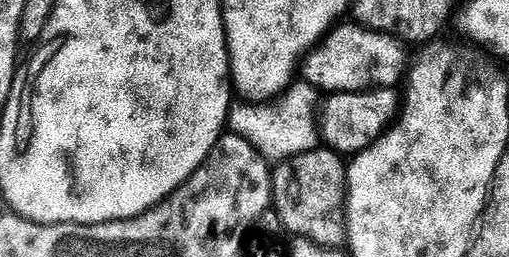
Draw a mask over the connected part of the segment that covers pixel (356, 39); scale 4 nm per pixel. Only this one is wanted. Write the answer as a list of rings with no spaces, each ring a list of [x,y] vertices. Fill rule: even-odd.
[[[355,23],[344,24],[329,30],[320,43],[305,54],[300,65],[301,78],[318,91],[330,95],[399,86],[406,73],[405,46],[388,33],[375,33]]]

